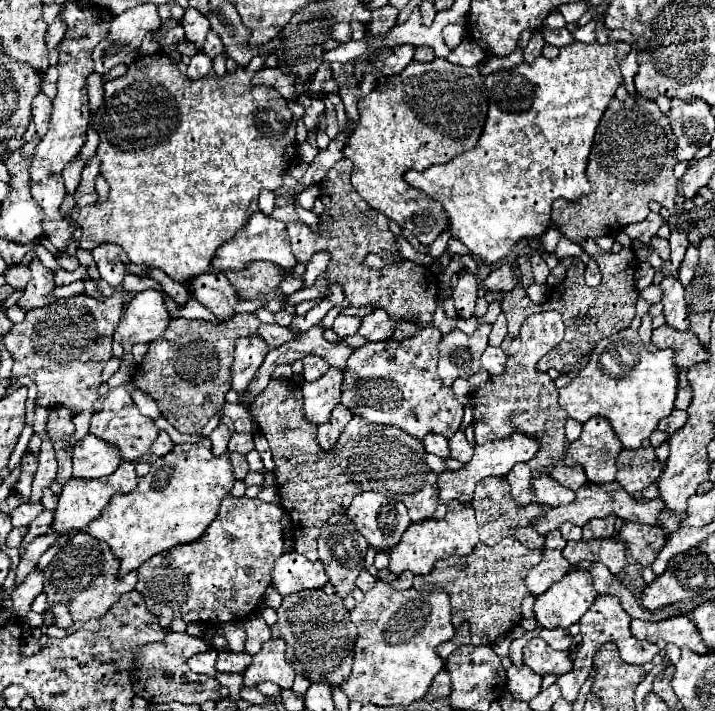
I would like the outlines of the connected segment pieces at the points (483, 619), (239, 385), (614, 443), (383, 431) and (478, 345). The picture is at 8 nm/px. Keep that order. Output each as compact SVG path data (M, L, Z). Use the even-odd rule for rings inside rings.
M504 538L496 546L478 542L472 554L450 556L434 564L426 576L414 576L416 590L444 590L452 600L452 624L460 628L462 622L470 624L472 644L492 644L498 636L508 634L520 624L520 604L528 596L524 584L526 572L542 560L540 550L528 550L518 540Z
M260 336L242 338L236 342L234 352L234 364L232 364L232 388L236 392L244 392L246 384L252 380L260 364L264 362L264 356L268 354L268 344Z
M590 418L578 440L570 442L564 462L568 466L580 464L592 484L608 484L616 480L616 458L622 450L608 420Z
M270 380L268 388L252 404L252 414L258 420L260 432L270 442L276 462L276 484L282 492L280 504L292 518L294 550L308 560L318 560L316 540L328 516L346 514L348 504L360 492L380 492L400 500L412 518L422 522L438 508L438 474L426 464L422 440L392 426L368 424L354 416L340 436L334 452L318 448L317 425L304 420L304 402L300 386L294 380Z
M482 324L472 336L454 330L450 336L442 338L438 350L438 374L444 384L452 384L456 378L470 378L480 372L480 356L488 346L488 334L492 324Z

